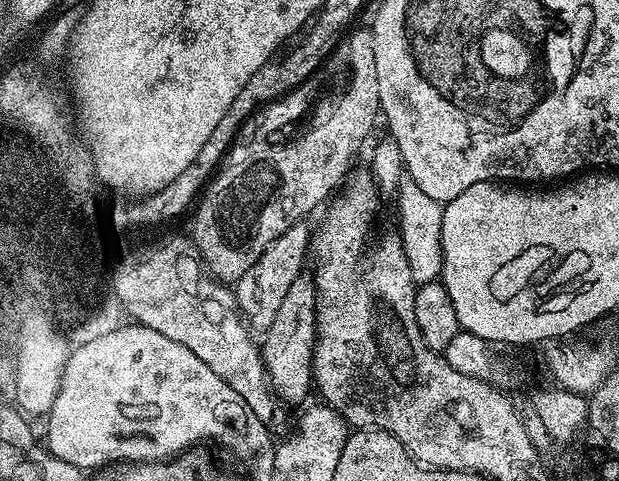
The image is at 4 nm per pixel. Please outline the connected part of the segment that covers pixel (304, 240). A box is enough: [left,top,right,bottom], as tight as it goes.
[234,221,312,333]

